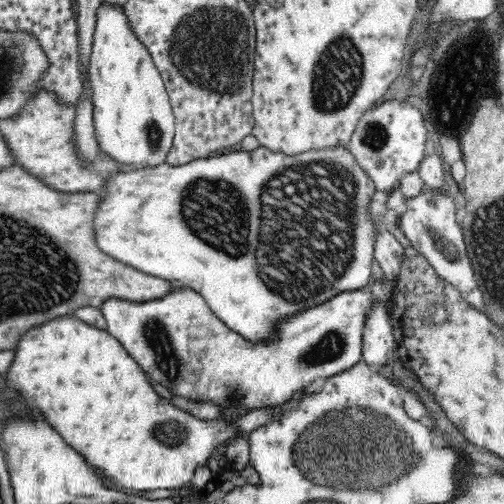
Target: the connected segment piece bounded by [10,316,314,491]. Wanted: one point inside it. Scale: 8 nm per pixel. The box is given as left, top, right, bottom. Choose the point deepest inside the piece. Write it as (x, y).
(94, 394)

